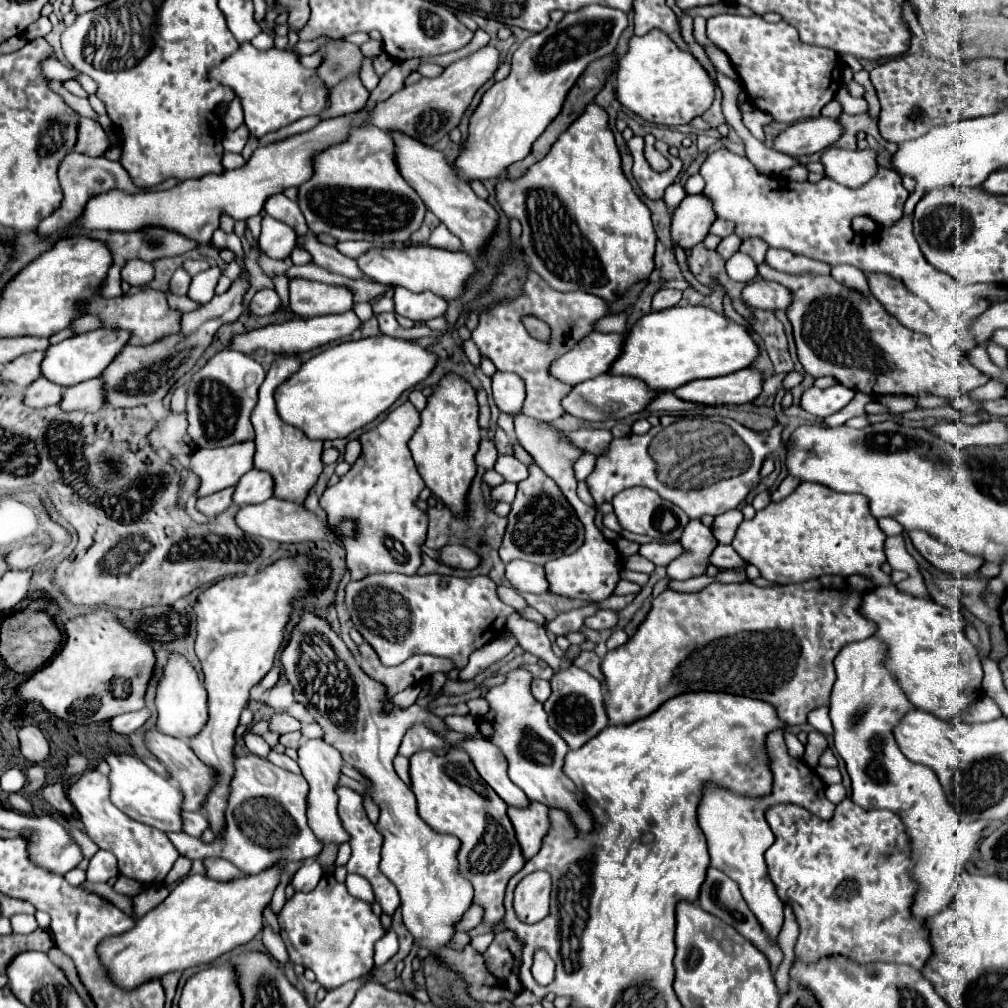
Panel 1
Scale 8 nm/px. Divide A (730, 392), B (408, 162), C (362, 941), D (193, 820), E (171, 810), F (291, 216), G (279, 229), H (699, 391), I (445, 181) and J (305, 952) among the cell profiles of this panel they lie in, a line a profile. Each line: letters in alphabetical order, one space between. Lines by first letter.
A H
B I
C J
D
E
F
G

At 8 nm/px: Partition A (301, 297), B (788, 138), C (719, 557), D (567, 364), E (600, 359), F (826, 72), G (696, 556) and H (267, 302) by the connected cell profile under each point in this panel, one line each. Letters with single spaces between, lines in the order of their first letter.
A
B
C
D E
F
G
H

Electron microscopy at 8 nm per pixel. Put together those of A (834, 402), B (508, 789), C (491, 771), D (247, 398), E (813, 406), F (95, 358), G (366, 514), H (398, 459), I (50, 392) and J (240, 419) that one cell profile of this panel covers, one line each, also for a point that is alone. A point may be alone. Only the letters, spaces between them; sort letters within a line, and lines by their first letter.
A E
B C
D J
F
G H
I

